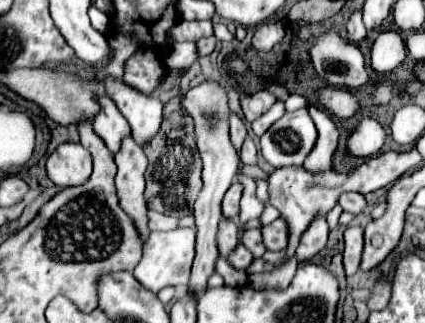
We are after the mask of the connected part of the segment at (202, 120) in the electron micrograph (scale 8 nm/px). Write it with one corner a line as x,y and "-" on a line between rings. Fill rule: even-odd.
205,81
205,83
189,89
181,97
181,105
195,119
197,147
199,147
199,155
203,159
203,189
193,205
197,245
195,245
195,259
193,259
193,267
191,267
191,283
189,283
189,287
195,293
201,293
207,287
207,279
209,279
209,275
213,275
215,261
219,257
215,235
217,235
217,225
221,221
221,199
223,199
225,191
235,183
239,157
229,139
229,123
227,123
229,107
227,107
227,95
225,95
223,87
219,87
215,81

